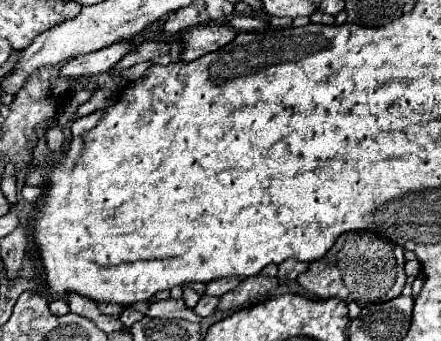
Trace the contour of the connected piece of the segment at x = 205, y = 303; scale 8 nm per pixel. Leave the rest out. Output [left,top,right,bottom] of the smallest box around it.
[194,296,220,316]

